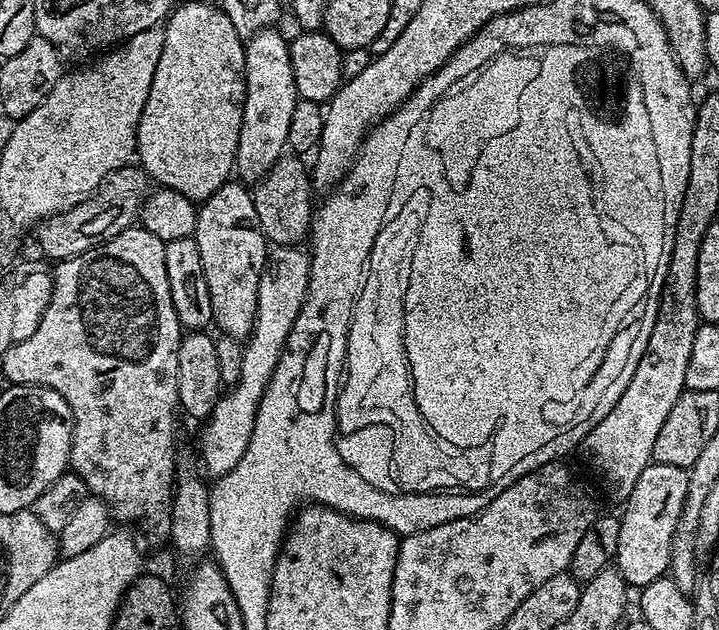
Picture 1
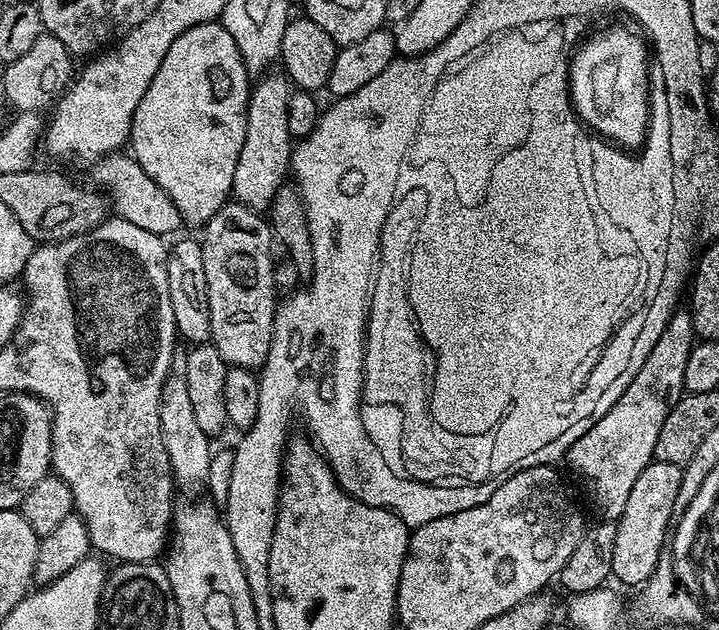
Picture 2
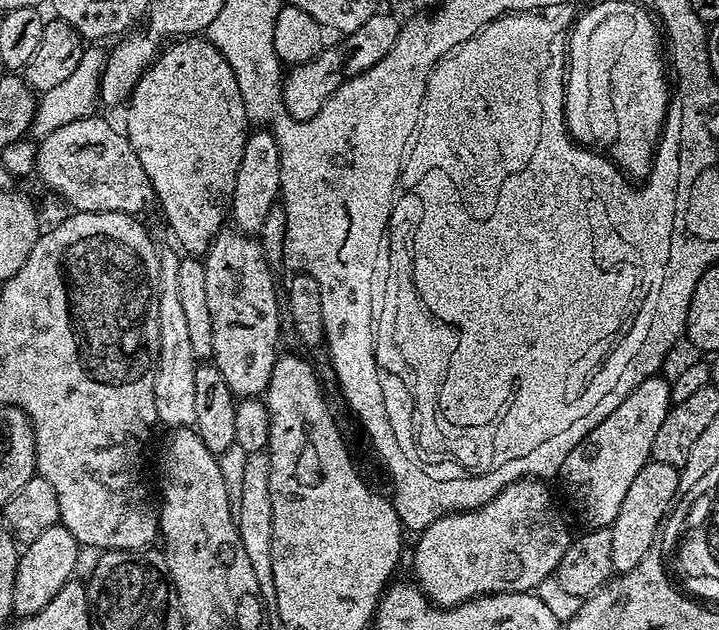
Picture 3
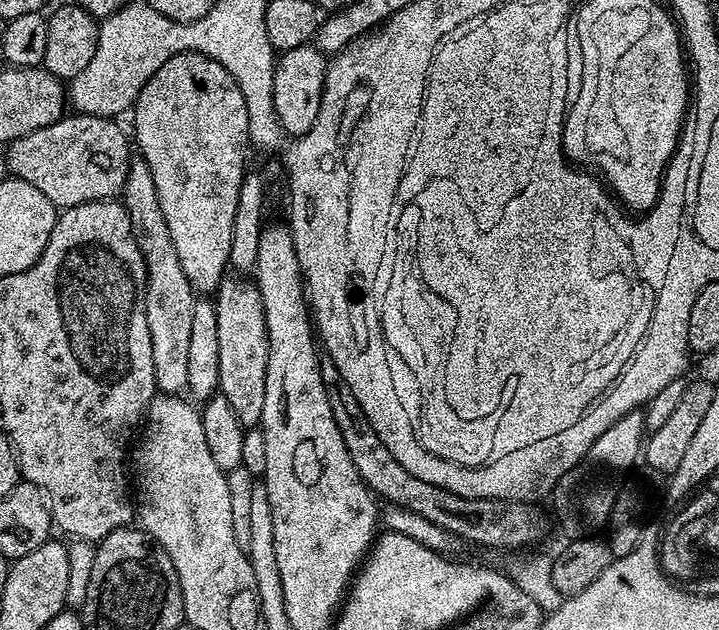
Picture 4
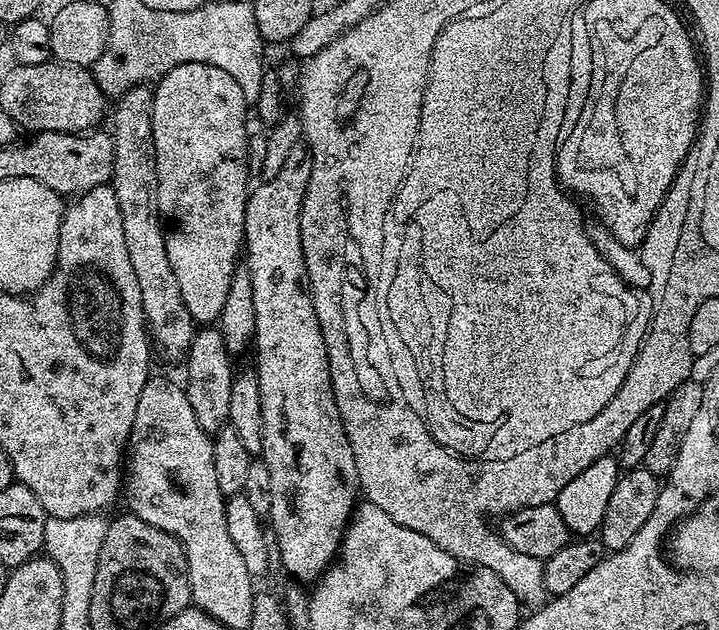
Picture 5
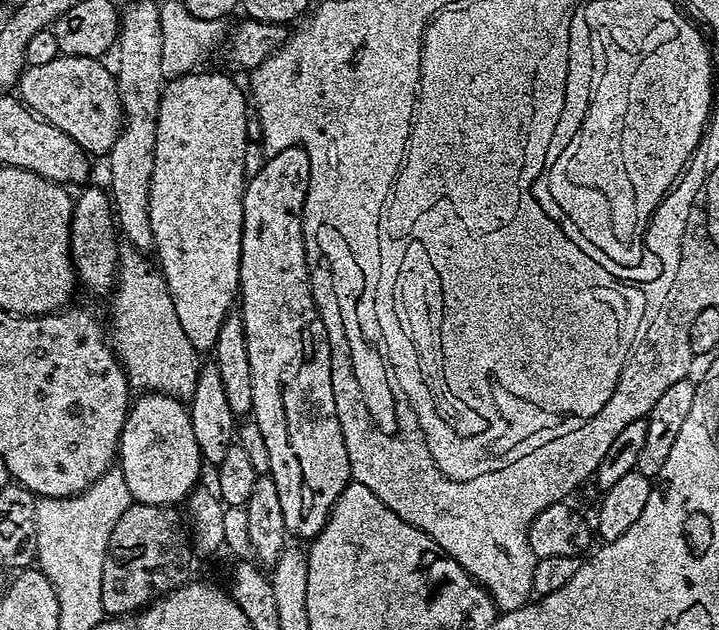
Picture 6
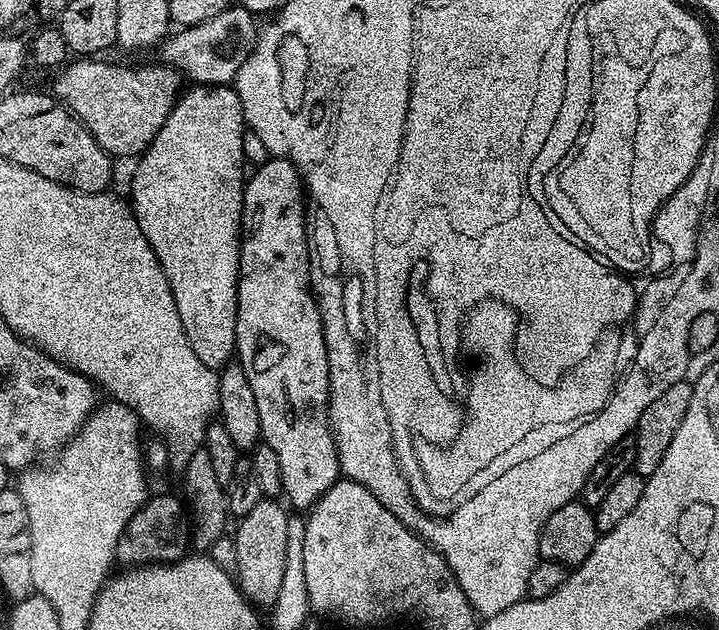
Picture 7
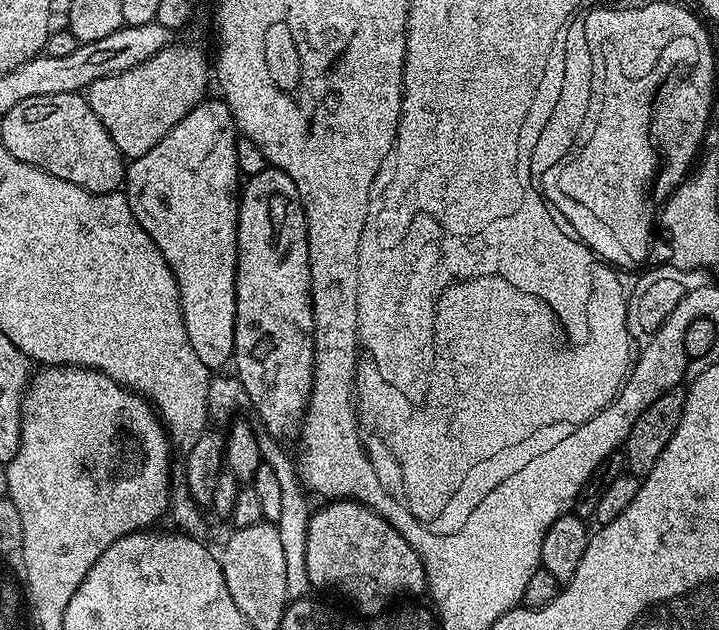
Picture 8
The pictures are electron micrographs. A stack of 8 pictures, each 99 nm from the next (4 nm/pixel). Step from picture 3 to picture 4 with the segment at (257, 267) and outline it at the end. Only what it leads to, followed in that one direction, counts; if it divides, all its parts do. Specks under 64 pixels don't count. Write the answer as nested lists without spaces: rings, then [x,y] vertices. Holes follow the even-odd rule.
[[[225,278],[214,293],[218,318],[218,389],[230,402],[241,428],[259,425],[266,406],[266,366],[268,365],[268,335],[266,314],[260,291],[248,278]]]

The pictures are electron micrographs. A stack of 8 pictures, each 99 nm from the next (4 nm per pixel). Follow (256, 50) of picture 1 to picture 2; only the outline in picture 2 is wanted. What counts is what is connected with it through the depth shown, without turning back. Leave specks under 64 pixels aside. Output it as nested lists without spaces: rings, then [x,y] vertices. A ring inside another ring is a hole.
[[[264,74],[251,85],[246,114],[246,142],[242,142],[242,154],[238,154],[238,166],[234,169],[231,195],[235,203],[263,213],[272,204],[274,194],[286,182],[292,167],[294,139],[287,125],[287,98],[290,84],[283,75]]]

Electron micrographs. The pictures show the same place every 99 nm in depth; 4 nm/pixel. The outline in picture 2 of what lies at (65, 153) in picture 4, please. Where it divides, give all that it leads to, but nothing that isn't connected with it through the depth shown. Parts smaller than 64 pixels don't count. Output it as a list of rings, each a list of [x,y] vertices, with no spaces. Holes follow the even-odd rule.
[[[123,151],[111,152],[95,168],[96,180],[101,184],[99,187],[108,188],[107,195],[117,217],[126,222],[134,222],[134,226],[142,226],[142,230],[150,230],[150,234],[155,236],[167,237],[168,232],[182,228],[178,206],[174,206],[174,202],[170,202],[170,194],[166,194],[166,190],[162,190],[162,186],[158,186],[158,182],[154,182],[154,178],[150,178],[146,170],[142,170],[135,156]]]

